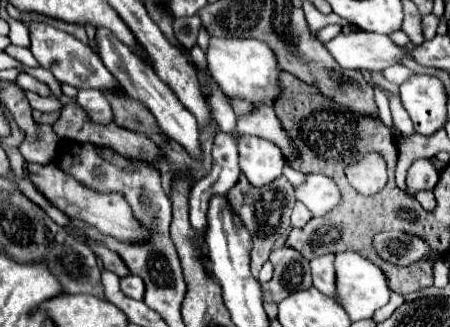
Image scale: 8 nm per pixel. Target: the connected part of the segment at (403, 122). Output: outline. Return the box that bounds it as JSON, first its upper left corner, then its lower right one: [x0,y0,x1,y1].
[385,91,413,135]

